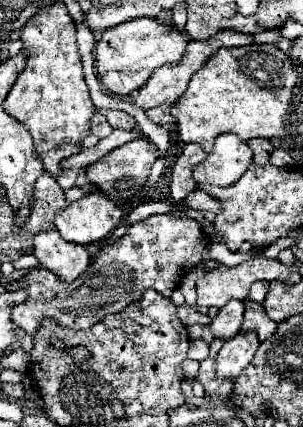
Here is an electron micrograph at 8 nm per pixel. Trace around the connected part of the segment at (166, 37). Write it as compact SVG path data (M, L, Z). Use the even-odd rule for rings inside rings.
M145 17L139 21L127 21L127 25L117 25L115 29L107 29L95 45L95 67L99 81L113 95L131 95L145 85L155 69L181 61L187 47L185 35L187 33L179 33L177 27L159 25L157 19Z

